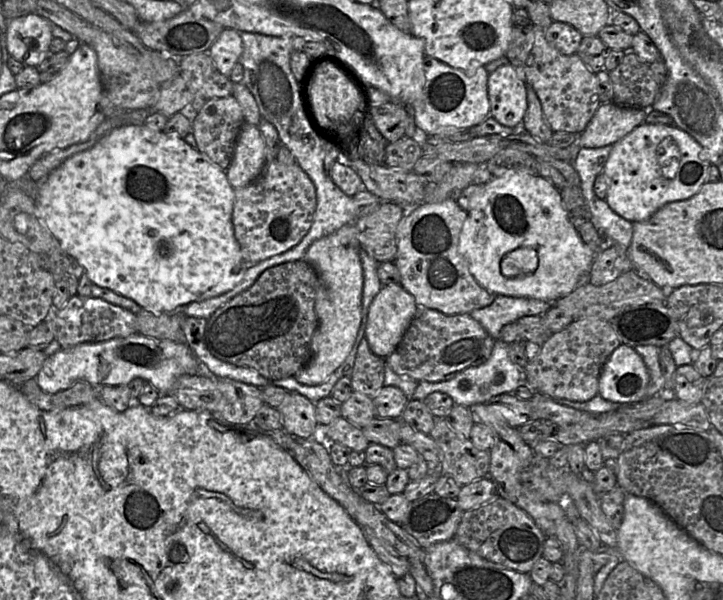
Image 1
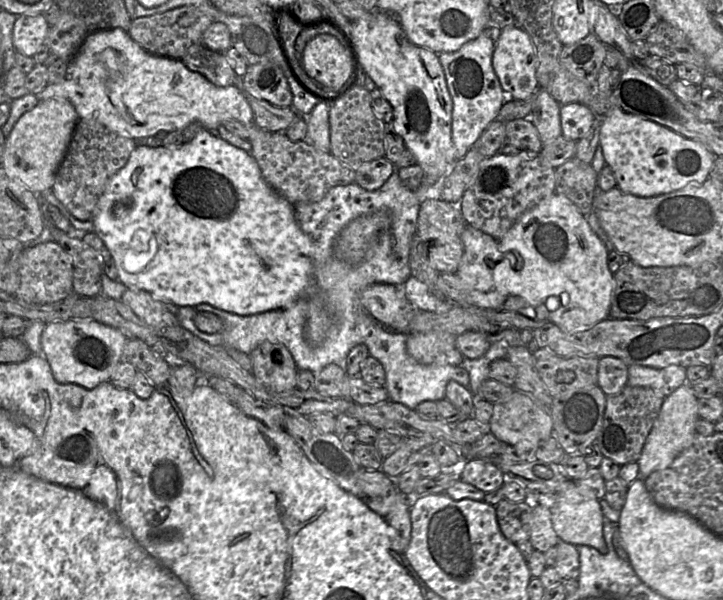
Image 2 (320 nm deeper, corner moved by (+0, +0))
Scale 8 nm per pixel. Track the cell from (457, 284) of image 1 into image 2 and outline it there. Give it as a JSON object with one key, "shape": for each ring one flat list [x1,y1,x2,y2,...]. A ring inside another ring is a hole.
{"shape":[[471,225,465,226,461,240,464,252,455,274,465,285,466,303,479,308,499,308,509,296,504,296,497,290,492,277,492,266,504,259,504,254,499,251,498,241]]}

